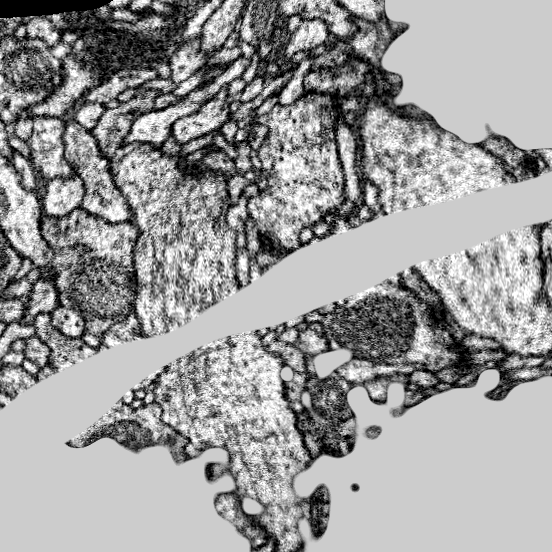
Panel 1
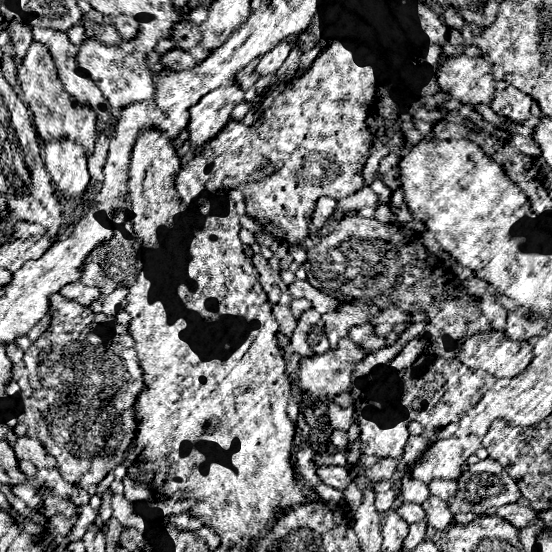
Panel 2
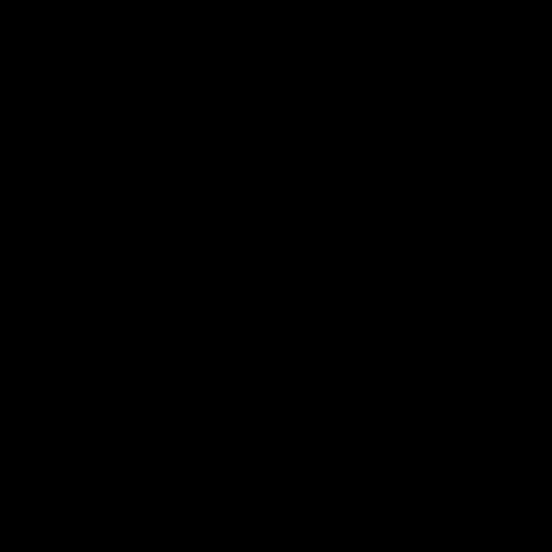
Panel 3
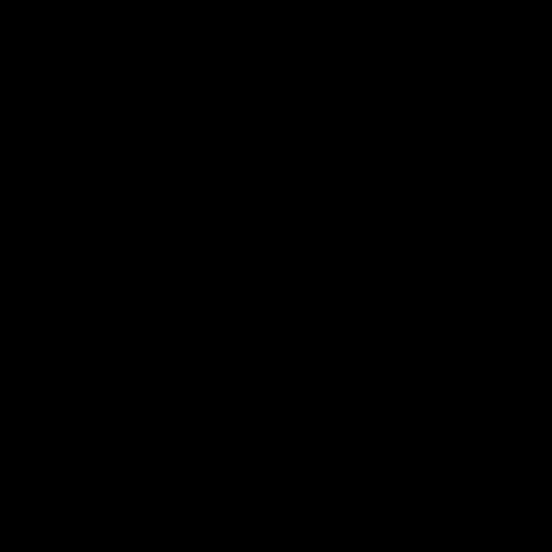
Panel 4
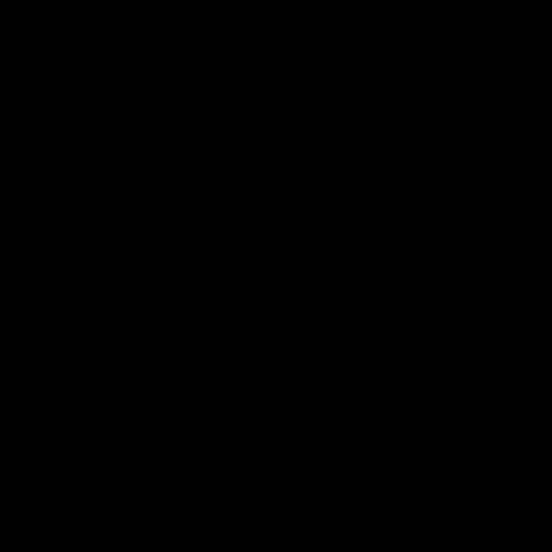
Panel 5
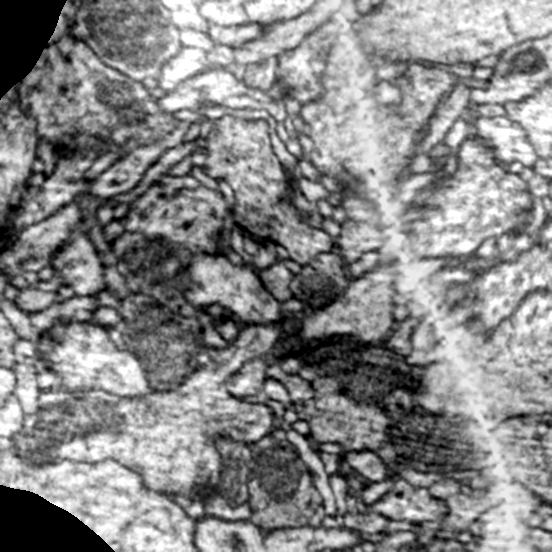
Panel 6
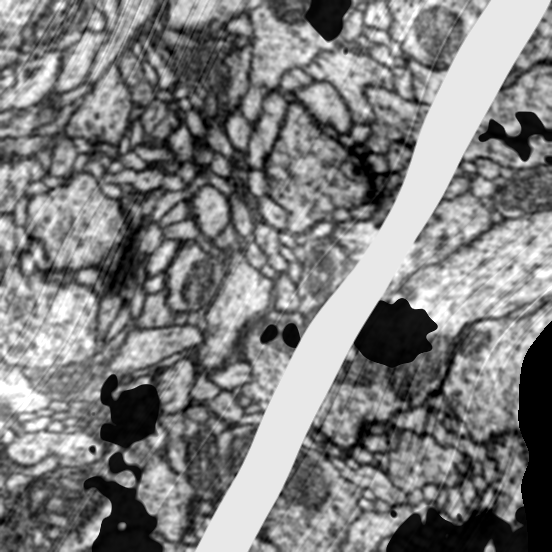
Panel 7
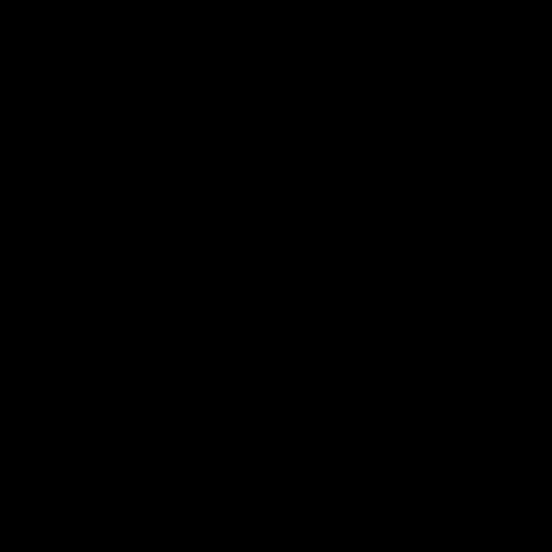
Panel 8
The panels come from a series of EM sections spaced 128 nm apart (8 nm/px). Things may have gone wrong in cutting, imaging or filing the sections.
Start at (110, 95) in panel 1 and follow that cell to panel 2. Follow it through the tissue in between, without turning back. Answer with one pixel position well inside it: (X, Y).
(126, 25)

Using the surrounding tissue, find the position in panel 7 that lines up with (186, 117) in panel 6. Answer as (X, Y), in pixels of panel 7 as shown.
(2, 224)

